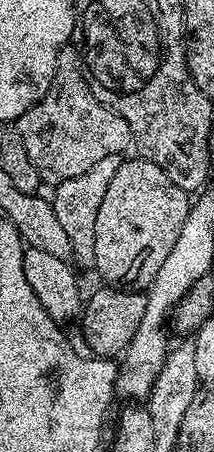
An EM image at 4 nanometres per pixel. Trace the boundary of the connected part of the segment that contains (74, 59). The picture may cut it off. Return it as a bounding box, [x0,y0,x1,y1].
[17,45,132,184]

